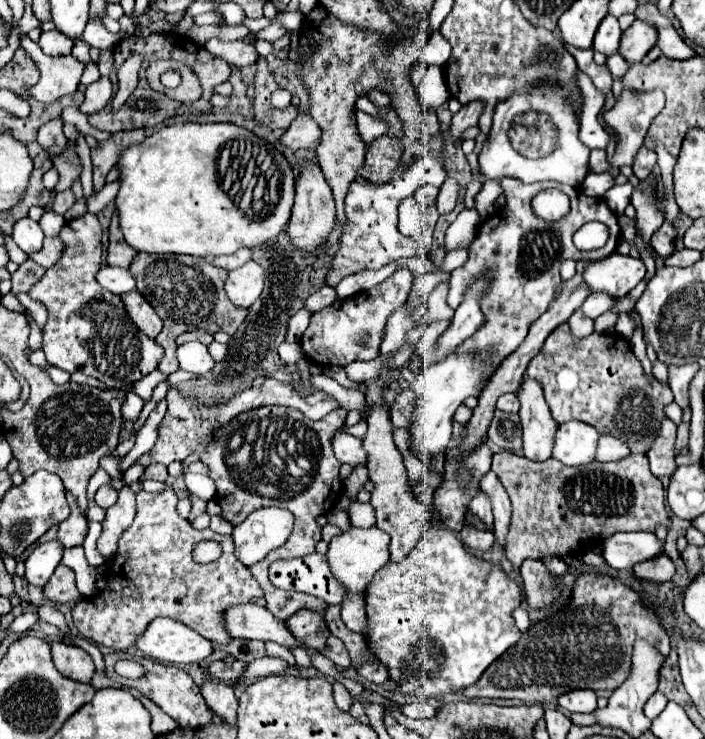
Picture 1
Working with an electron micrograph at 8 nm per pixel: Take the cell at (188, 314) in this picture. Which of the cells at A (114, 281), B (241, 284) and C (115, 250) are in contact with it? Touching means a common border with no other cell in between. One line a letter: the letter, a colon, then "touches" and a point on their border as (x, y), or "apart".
A: touches (133, 277)
B: touches (229, 297)
C: touches (132, 260)

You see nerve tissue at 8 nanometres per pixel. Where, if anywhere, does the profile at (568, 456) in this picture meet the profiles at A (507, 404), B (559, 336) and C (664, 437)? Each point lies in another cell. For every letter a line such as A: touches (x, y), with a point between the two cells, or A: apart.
A: apart
B: touches (583, 422)
C: apart

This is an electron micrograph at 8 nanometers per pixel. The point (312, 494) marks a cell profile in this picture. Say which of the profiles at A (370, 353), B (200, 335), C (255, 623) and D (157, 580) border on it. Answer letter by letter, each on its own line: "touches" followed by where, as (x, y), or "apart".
A: apart
B: apart
C: touches (273, 615)
D: touches (256, 581)

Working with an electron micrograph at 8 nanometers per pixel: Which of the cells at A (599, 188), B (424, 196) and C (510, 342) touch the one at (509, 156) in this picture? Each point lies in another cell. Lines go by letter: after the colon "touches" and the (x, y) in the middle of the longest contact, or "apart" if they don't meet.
A: touches (584, 178)
B: apart
C: touches (539, 181)

